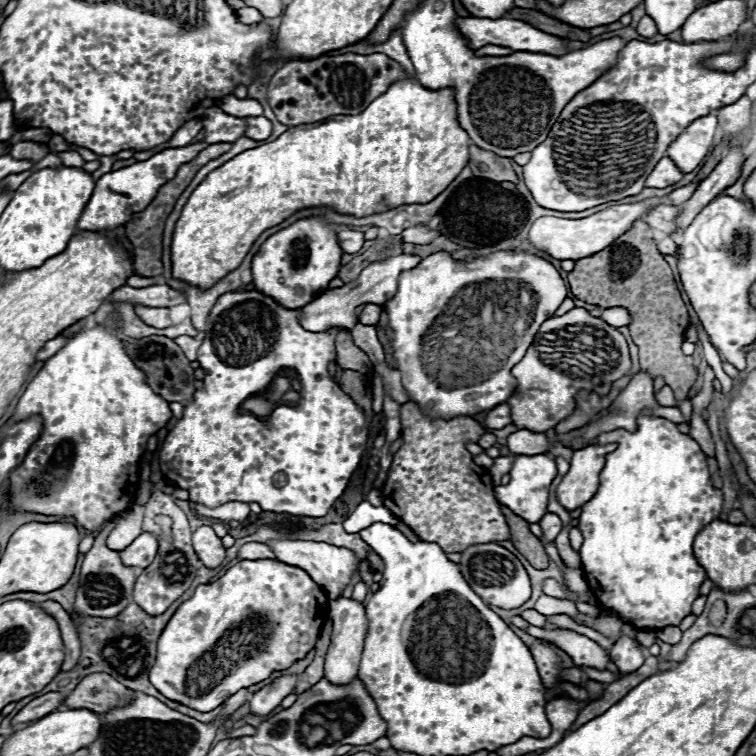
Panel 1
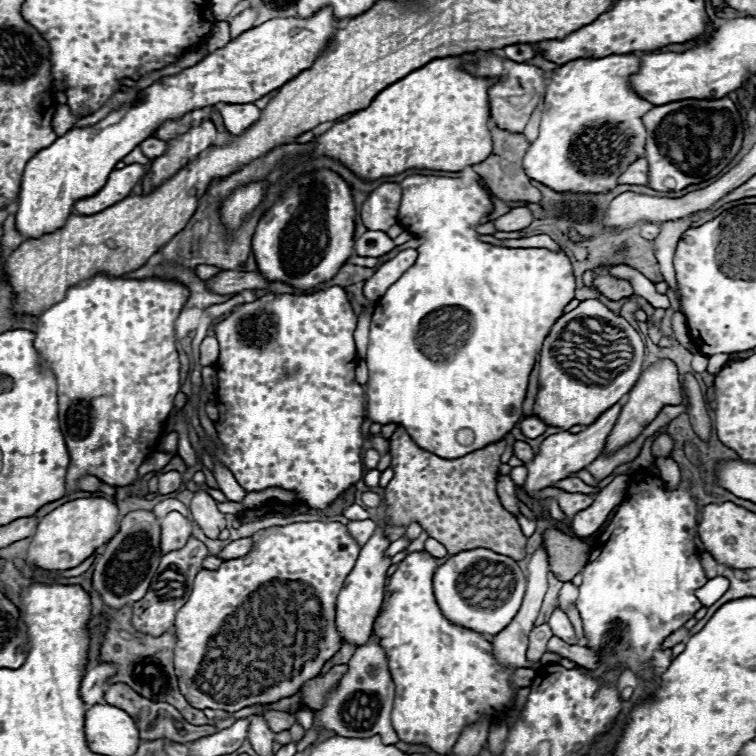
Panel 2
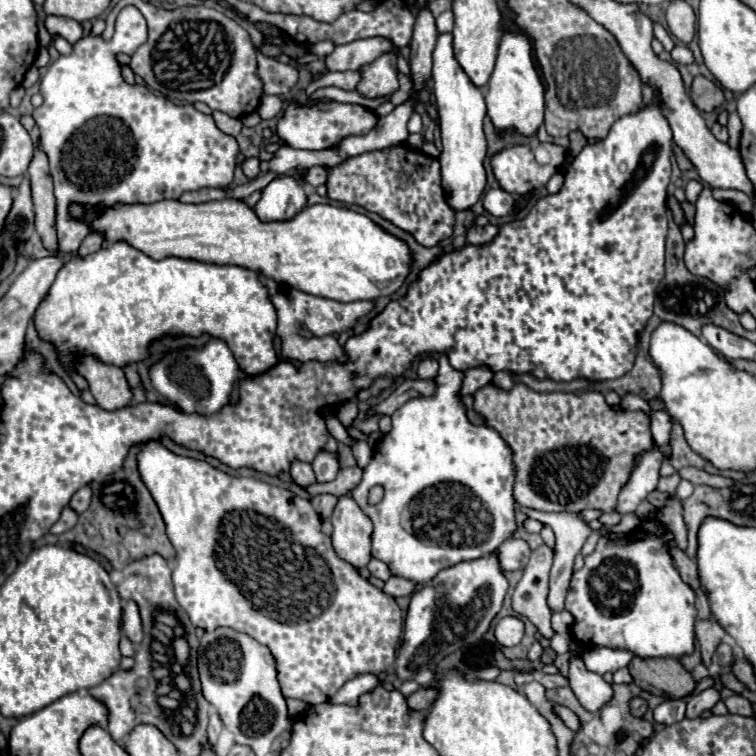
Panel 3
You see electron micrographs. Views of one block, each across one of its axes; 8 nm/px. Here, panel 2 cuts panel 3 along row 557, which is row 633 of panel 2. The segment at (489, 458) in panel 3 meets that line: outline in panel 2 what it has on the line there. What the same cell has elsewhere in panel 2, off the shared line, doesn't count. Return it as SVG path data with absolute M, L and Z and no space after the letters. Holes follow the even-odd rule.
M424 550L406 554L406 558L398 564L398 570L388 580L390 598L376 616L374 638L384 648L388 672L396 684L392 726L398 732L398 738L406 744L428 746L436 754L448 754L456 744L460 730L464 730L468 722L478 722L482 716L496 722L502 712L506 712L506 704L510 704L516 692L512 686L516 668L498 664L492 652L492 642L488 640L490 636L476 634L476 630L464 630L464 626L456 626L444 618L432 590L432 576L436 568L436 558Z

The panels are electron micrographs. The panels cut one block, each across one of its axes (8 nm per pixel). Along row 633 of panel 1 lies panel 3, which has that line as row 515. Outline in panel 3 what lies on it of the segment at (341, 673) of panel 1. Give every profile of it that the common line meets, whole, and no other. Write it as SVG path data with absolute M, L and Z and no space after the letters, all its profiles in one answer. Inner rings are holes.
M342 496L334 508L332 524L332 546L336 554L356 570L366 568L372 558L372 520L368 520L368 516L350 496Z

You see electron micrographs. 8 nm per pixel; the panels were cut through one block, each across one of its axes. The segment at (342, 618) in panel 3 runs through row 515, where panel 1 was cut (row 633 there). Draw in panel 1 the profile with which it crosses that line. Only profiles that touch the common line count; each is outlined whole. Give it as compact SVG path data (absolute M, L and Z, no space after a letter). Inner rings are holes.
M240 560L234 568L230 568L222 578L218 578L216 582L212 584L200 584L192 598L188 598L186 602L182 602L176 610L176 614L170 618L170 622L166 624L164 632L160 634L158 638L158 652L156 652L156 662L150 670L150 682L154 684L156 690L160 690L166 698L174 700L174 702L180 702L188 708L194 708L198 712L210 712L214 710L216 706L220 706L226 698L230 698L232 694L236 694L238 690L242 688L248 688L252 684L258 684L262 680L266 680L272 672L276 670L284 670L288 666L292 666L296 660L304 658L312 648L314 648L314 642L316 642L316 636L324 624L324 618L328 614L328 596L324 594L324 590L320 590L320 586L316 586L312 582L312 578L300 570L300 568L294 568L294 566L288 566L284 562L278 562L278 560ZM242 650L248 650L248 656L242 658Z

